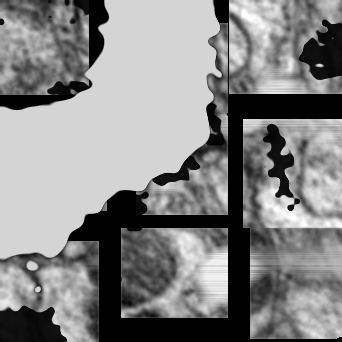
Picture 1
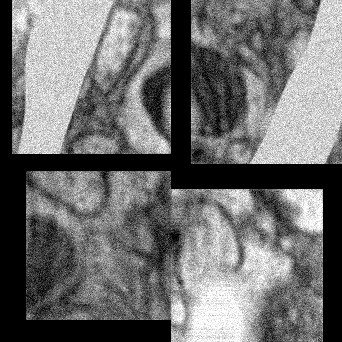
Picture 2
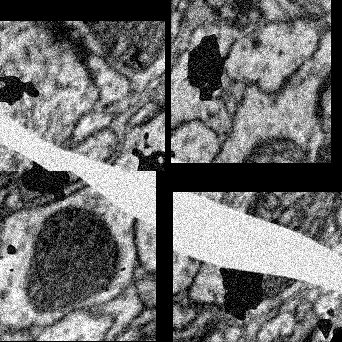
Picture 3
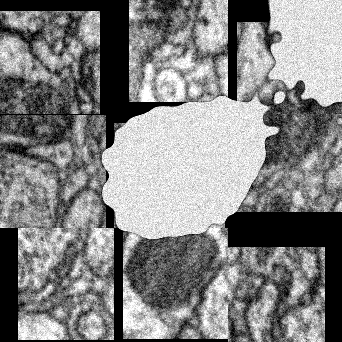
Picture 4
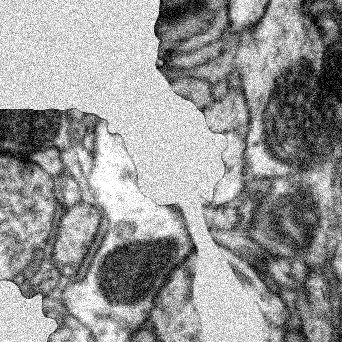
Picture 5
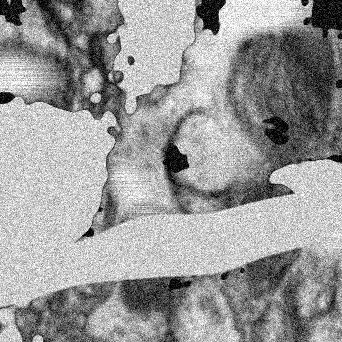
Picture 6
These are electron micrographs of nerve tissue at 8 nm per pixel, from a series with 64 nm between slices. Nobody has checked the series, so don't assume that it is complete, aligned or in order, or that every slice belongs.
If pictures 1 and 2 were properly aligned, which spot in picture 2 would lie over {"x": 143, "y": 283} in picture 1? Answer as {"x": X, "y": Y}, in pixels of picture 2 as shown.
{"x": 208, "y": 118}

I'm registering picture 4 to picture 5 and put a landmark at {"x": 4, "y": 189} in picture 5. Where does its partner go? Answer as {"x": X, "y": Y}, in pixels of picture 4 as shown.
{"x": 10, "y": 177}

